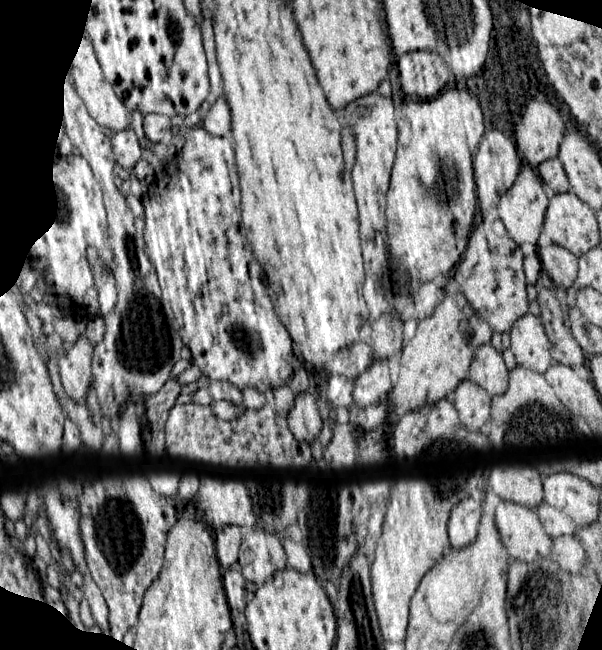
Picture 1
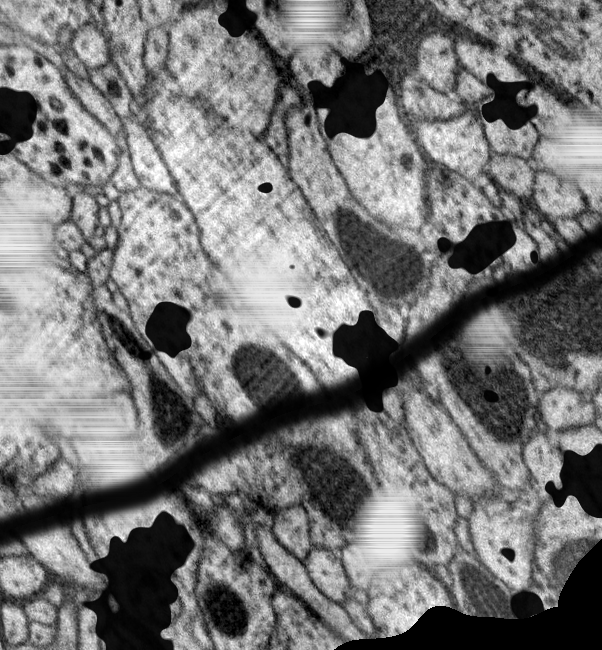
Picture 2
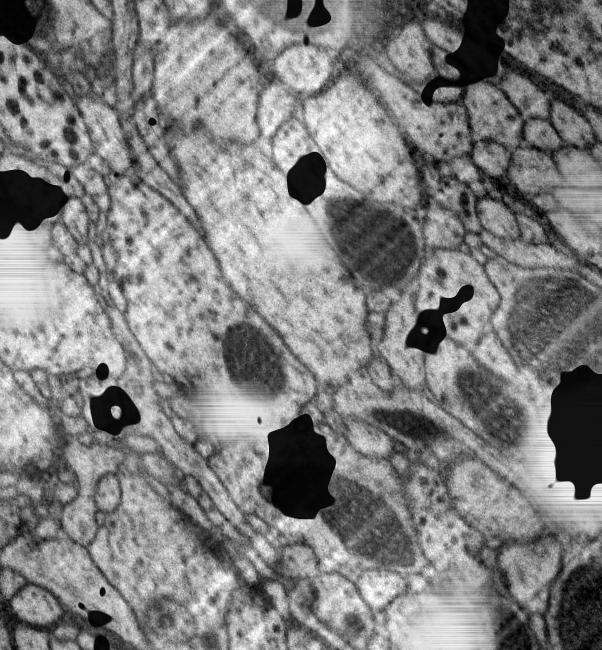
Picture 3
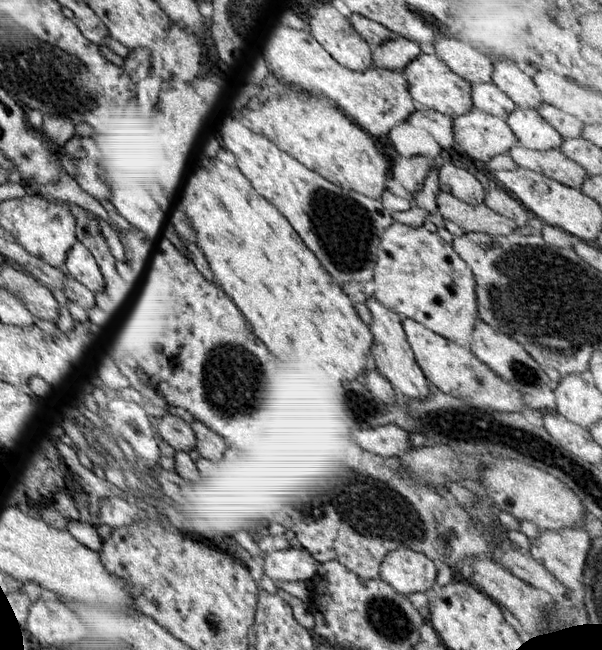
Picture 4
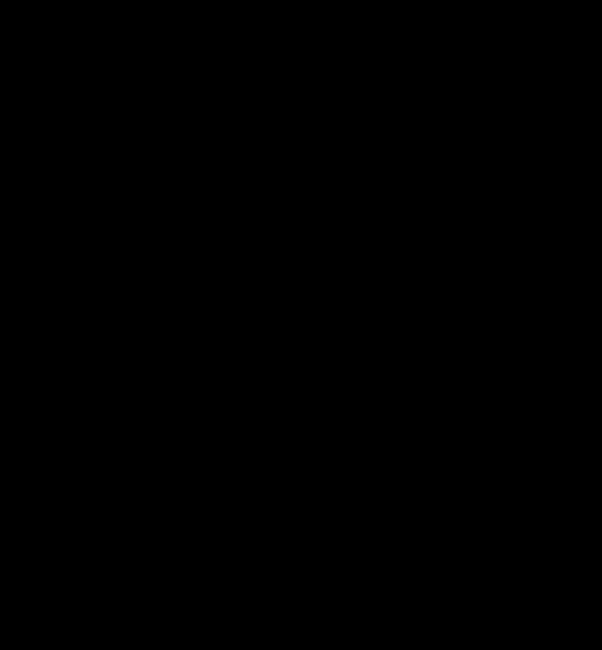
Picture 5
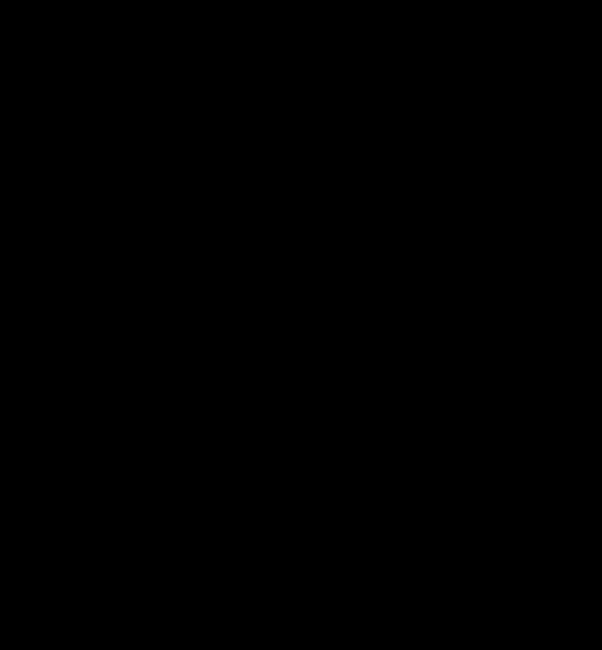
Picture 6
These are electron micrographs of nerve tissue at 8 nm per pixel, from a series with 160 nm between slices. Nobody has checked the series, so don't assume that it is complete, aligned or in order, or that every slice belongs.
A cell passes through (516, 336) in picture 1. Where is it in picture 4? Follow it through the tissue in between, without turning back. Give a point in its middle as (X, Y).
(460, 182)

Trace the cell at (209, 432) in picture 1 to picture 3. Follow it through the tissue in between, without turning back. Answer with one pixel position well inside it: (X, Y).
(352, 510)

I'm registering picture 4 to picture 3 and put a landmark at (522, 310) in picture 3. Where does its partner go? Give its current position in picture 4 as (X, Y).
(508, 279)

